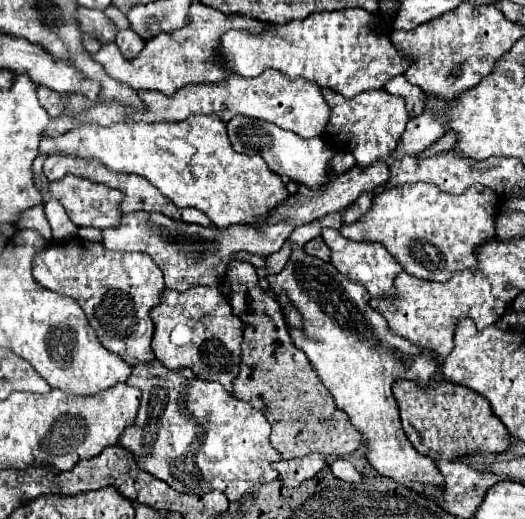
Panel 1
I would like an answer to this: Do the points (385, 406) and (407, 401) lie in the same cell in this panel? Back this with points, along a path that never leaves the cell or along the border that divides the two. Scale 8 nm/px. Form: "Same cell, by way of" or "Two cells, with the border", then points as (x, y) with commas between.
Two cells, with the border (434, 380), (423, 386), (417, 381), (398, 379), (393, 384), (392, 391), (399, 407), (402, 427), (410, 443), (418, 453), (428, 456), (437, 462)

